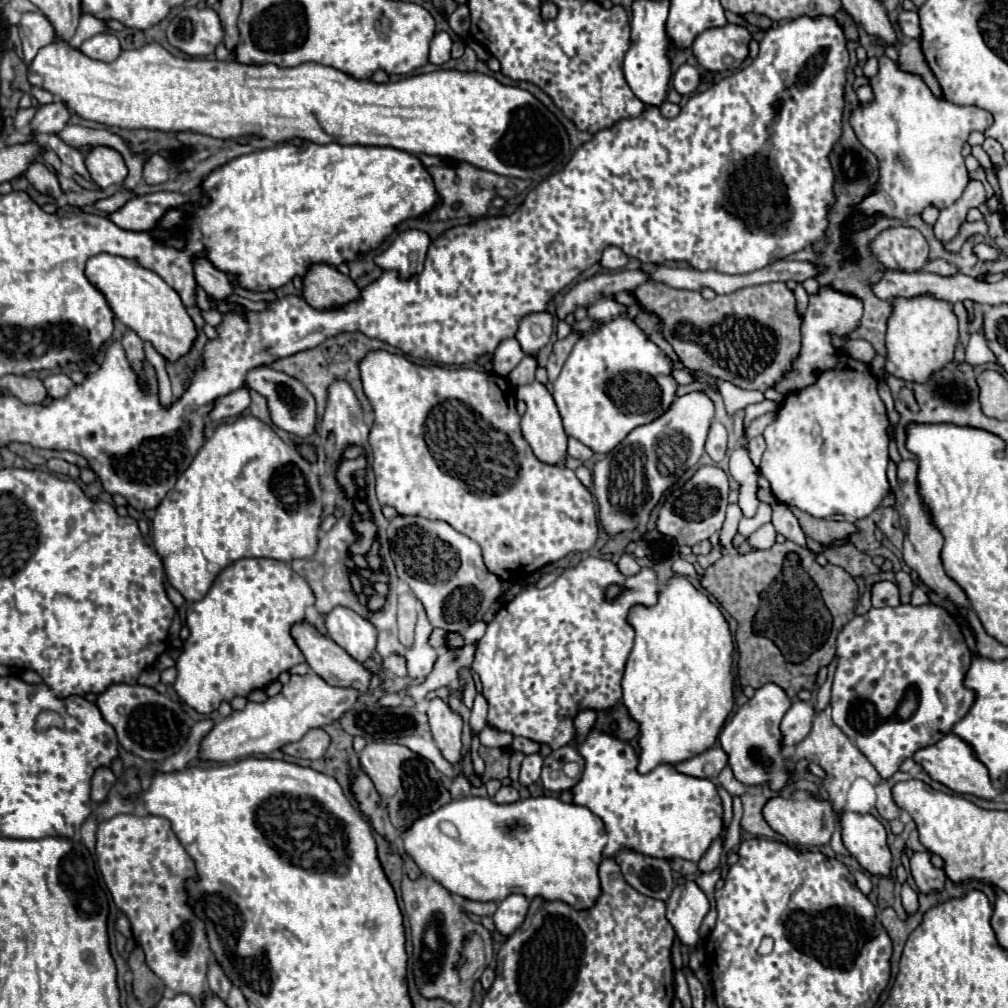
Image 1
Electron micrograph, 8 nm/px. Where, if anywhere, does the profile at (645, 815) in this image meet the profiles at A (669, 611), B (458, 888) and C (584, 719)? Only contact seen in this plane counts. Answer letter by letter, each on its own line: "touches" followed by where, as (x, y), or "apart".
A: touches (652, 769)
B: touches (600, 818)
C: touches (585, 738)

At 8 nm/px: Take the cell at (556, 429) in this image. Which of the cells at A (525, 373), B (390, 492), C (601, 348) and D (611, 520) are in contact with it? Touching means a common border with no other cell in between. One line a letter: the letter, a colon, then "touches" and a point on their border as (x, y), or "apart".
A: touches (526, 384)
B: touches (532, 449)
C: touches (558, 412)
D: apart

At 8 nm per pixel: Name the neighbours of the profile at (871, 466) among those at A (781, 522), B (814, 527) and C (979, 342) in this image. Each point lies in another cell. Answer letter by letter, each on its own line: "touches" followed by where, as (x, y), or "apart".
A: touches (782, 502)
B: touches (810, 514)
C: apart

